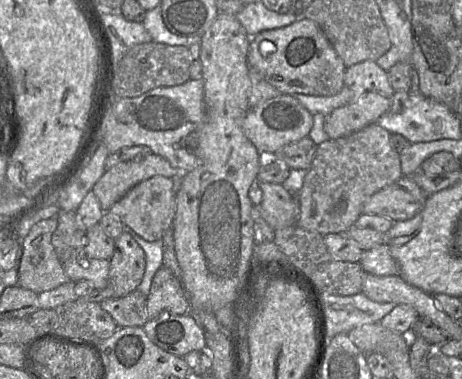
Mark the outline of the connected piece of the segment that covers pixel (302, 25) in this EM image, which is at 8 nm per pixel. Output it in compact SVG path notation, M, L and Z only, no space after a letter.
M299 17L294 23L277 29L264 30L251 37L247 53L249 70L257 71L281 94L333 96L344 84L344 63L335 49L312 20Z

